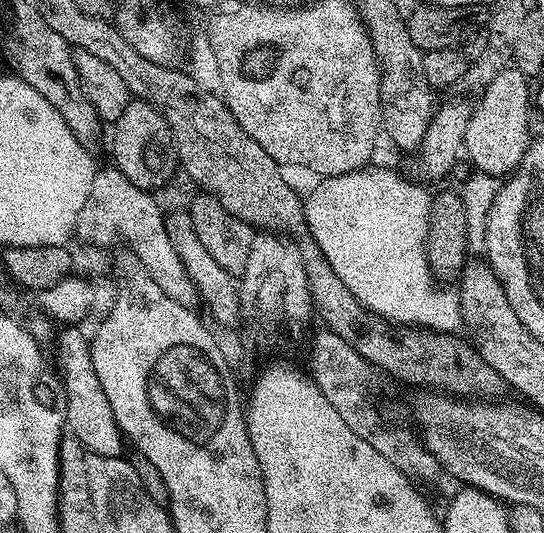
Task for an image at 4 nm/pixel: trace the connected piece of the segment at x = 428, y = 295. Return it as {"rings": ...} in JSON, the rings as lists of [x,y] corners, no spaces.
{"rings":[[[365,168],[355,174],[343,174],[338,178],[324,178],[321,186],[316,186],[312,190],[312,195],[307,195],[304,203],[304,221],[307,233],[312,233],[315,249],[324,255],[324,259],[330,264],[330,268],[339,278],[340,283],[358,299],[361,306],[367,313],[383,320],[388,324],[395,324],[400,328],[423,328],[428,332],[439,332],[451,335],[461,329],[460,320],[460,296],[455,289],[447,290],[444,286],[436,286],[437,279],[434,277],[433,270],[428,266],[427,260],[427,230],[428,230],[428,206],[430,194],[420,186],[414,186],[407,182],[400,174],[395,174],[392,170],[372,170]]]}

